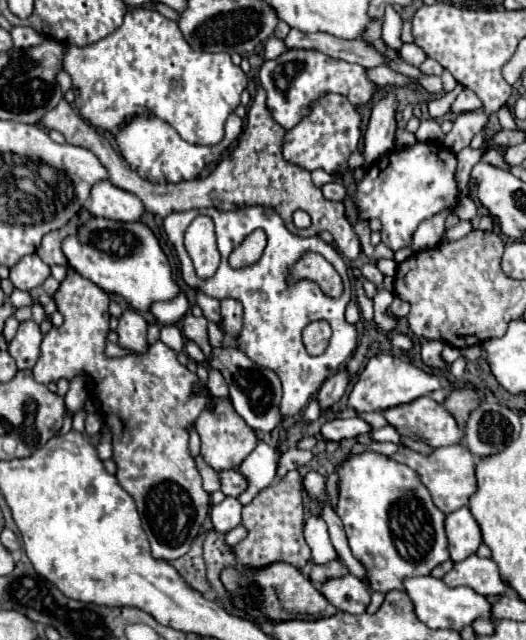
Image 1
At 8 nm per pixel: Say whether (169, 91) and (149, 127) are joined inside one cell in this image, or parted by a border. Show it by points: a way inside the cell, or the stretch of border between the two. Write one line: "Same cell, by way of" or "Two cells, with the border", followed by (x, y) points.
Two cells, with the border (114, 134), (114, 132), (117, 132), (122, 126), (130, 122), (132, 118), (155, 116), (173, 126), (186, 142), (202, 145)

